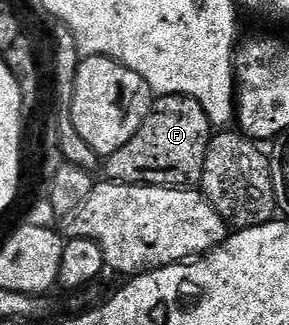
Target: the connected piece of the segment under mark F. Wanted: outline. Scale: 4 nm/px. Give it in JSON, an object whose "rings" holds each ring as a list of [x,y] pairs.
{"rings":[[[162,96],[152,101],[148,117],[138,126],[138,134],[122,146],[102,164],[109,181],[117,184],[146,184],[150,188],[186,188],[199,185],[202,178],[202,162],[206,162],[206,150],[214,135],[214,125],[208,120],[206,110],[189,96]]]}

